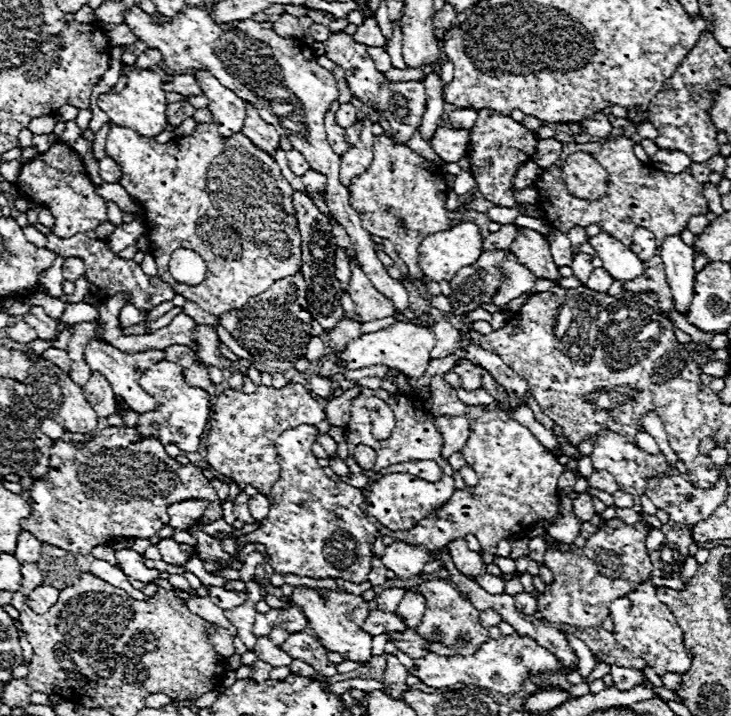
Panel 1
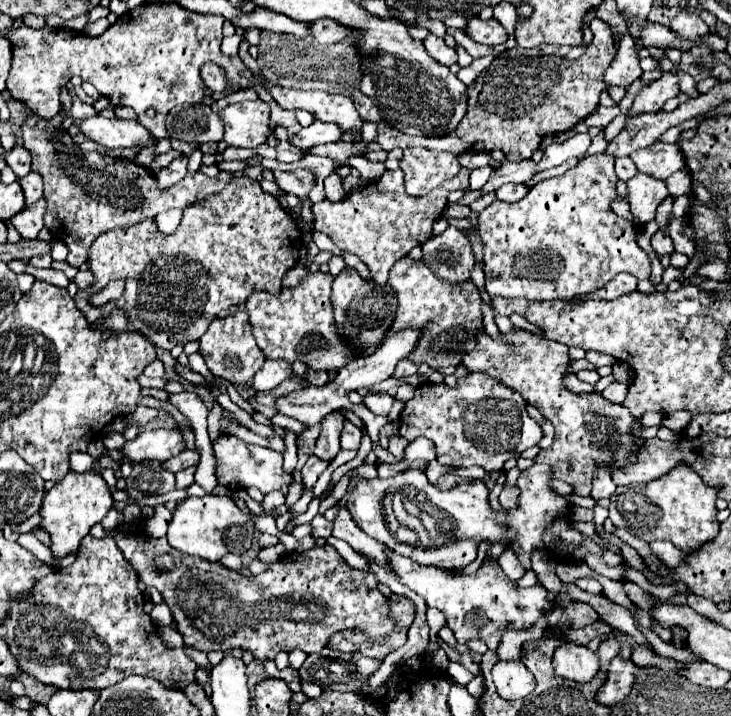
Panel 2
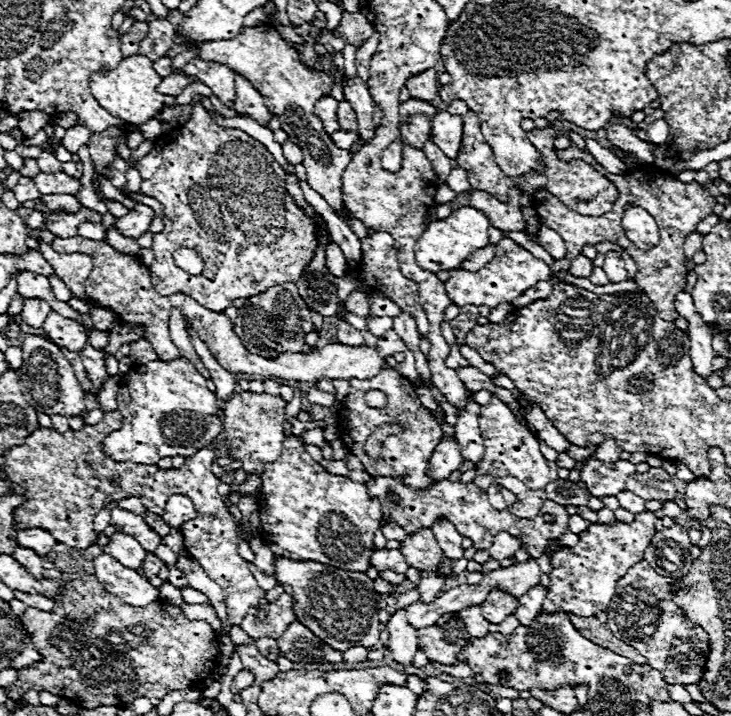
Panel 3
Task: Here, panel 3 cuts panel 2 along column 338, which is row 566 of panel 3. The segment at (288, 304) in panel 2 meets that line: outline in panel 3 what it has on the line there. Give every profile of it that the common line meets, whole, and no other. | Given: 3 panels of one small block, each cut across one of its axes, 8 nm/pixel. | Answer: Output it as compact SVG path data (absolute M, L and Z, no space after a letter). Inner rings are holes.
M300 436L284 438L284 452L280 460L264 466L262 488L258 494L258 510L262 522L262 536L270 550L280 556L288 552L294 560L314 560L330 564L334 568L366 572L370 568L370 556L374 550L374 534L380 528L382 500L370 498L364 482L354 482L348 476L340 478L326 472L318 462L310 458L306 448L300 444Z

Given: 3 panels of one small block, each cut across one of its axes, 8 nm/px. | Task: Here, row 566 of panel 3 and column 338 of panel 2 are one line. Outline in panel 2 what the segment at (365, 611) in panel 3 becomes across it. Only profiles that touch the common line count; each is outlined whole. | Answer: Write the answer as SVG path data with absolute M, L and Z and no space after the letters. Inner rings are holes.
M344 268L332 284L332 310L334 310L334 324L340 328L340 336L348 340L348 344L358 344L366 352L364 356L376 352L388 334L388 328L392 324L392 316L396 316L396 296L390 288L390 284L378 286L374 282L366 282L358 276L354 268ZM360 330L370 330L368 334L360 334Z

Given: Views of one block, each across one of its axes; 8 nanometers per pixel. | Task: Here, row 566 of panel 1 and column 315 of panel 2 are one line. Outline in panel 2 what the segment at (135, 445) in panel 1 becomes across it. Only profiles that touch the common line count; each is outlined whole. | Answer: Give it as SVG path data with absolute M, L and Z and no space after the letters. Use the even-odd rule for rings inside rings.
M462 168L452 180L434 188L428 198L412 198L402 184L402 170L388 170L384 176L368 184L360 194L348 194L342 202L318 202L312 212L316 218L316 230L324 232L342 252L356 254L374 274L376 284L388 280L388 272L396 260L404 258L414 246L420 246L430 238L434 220L444 212L446 198L452 190L468 188L468 170Z

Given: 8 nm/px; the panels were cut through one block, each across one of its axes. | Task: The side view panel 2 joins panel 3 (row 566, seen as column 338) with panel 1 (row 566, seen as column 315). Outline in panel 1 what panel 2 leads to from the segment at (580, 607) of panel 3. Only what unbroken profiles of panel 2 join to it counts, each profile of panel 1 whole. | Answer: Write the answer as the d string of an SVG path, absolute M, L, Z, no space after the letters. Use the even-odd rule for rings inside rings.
M620 518L606 520L582 548L570 552L546 550L546 566L554 574L554 582L538 598L538 612L544 620L556 624L570 624L578 628L598 628L610 614L610 604L616 598L636 590L636 586L652 578L652 562L646 550L648 528L640 520L626 524Z

